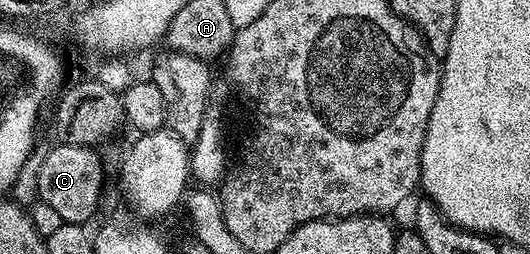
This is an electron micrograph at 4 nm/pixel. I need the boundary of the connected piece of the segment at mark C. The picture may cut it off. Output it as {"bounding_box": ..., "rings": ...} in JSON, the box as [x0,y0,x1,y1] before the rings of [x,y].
{"bounding_box":[38,143,105,224],"rings":[[[57,143],[47,150],[39,172],[38,200],[51,205],[59,213],[62,223],[88,224],[88,219],[101,203],[101,190],[105,187],[105,171],[101,159],[92,146],[80,147],[74,143]]]}

